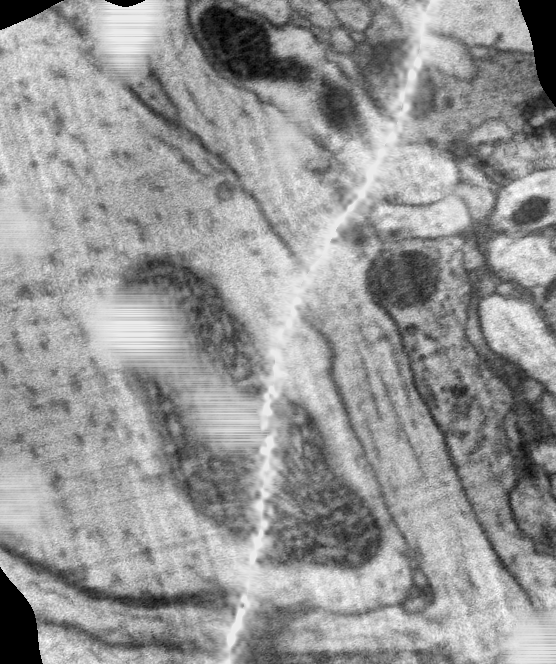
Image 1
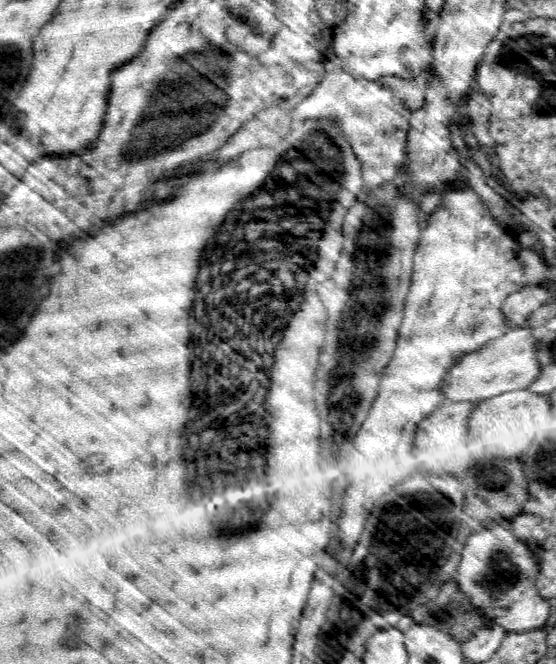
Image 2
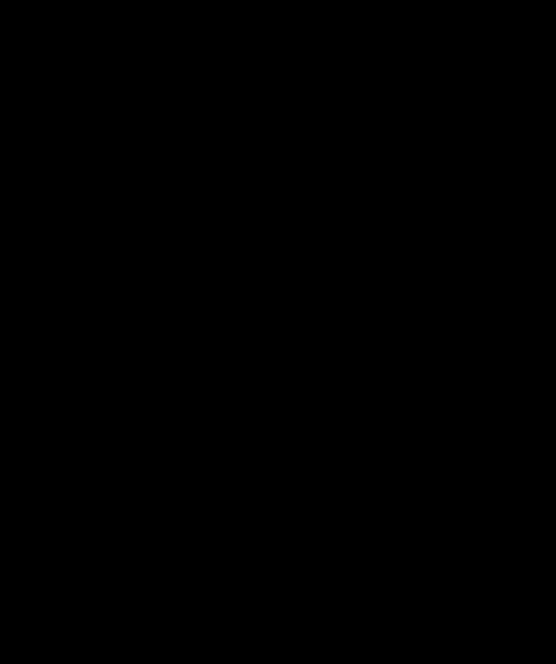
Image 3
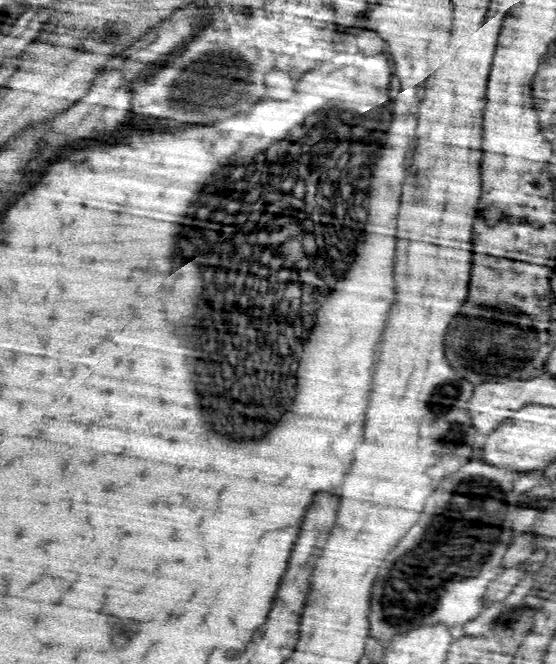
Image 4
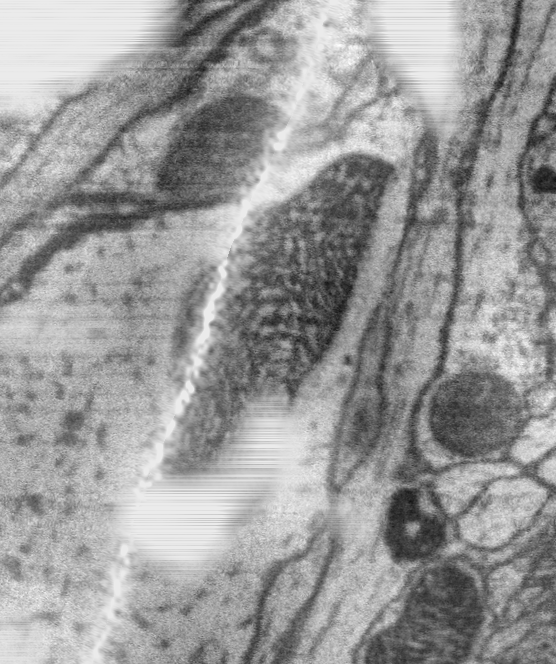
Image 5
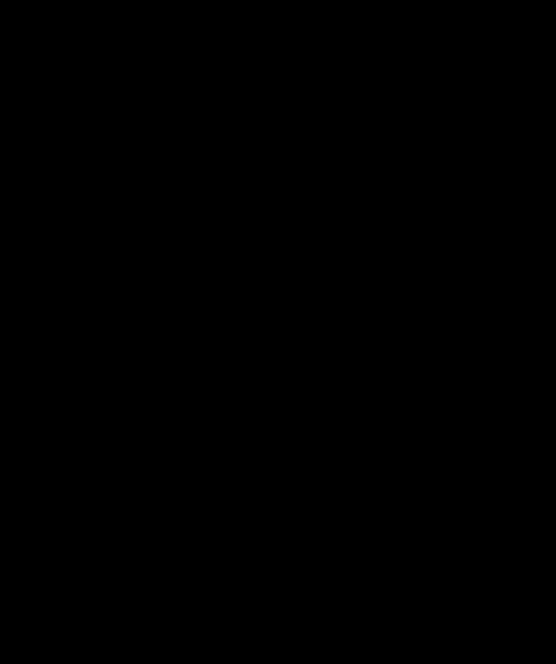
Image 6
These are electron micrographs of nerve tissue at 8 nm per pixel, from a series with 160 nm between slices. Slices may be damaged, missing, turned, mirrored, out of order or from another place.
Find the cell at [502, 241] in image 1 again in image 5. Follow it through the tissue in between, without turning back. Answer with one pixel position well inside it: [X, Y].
[541, 435]

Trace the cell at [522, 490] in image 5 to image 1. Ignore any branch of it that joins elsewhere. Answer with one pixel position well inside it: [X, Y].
[422, 174]

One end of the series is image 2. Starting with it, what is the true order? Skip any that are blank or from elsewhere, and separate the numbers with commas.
2, 5, 4, 1

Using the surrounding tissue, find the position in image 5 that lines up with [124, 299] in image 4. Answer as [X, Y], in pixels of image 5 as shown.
[130, 361]

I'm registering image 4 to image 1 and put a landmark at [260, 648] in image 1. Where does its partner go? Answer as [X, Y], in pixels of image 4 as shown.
[217, 60]

